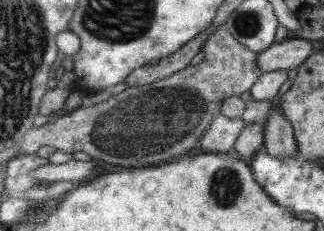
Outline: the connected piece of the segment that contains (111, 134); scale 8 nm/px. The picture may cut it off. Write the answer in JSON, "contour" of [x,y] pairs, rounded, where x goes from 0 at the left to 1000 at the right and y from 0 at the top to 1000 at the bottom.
{"contour":[[[691,108],[667,117],[667,130],[630,177],[620,221],[630,225],[630,251],[605,294],[565,290],[562,303],[512,338],[478,346],[466,364],[395,377],[373,407],[343,416],[306,450],[275,446],[269,463],[250,459],[160,532],[145,528],[123,550],[102,545],[68,606],[52,615],[49,632],[62,636],[52,671],[111,662],[127,632],[164,632],[216,667],[241,654],[265,658],[302,701],[432,727],[432,719],[512,710],[543,693],[549,675],[580,667],[583,649],[614,628],[611,615],[630,589],[645,537],[682,485],[679,450],[704,420],[741,416],[765,398],[809,316],[793,281],[793,234],[741,190],[707,147]]]}

